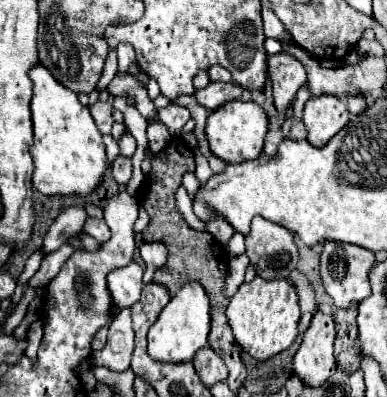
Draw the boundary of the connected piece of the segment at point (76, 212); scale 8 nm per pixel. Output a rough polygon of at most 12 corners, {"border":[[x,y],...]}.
{"border":[[82,206],[62,210],[50,226],[42,256],[58,250],[86,222]]}

